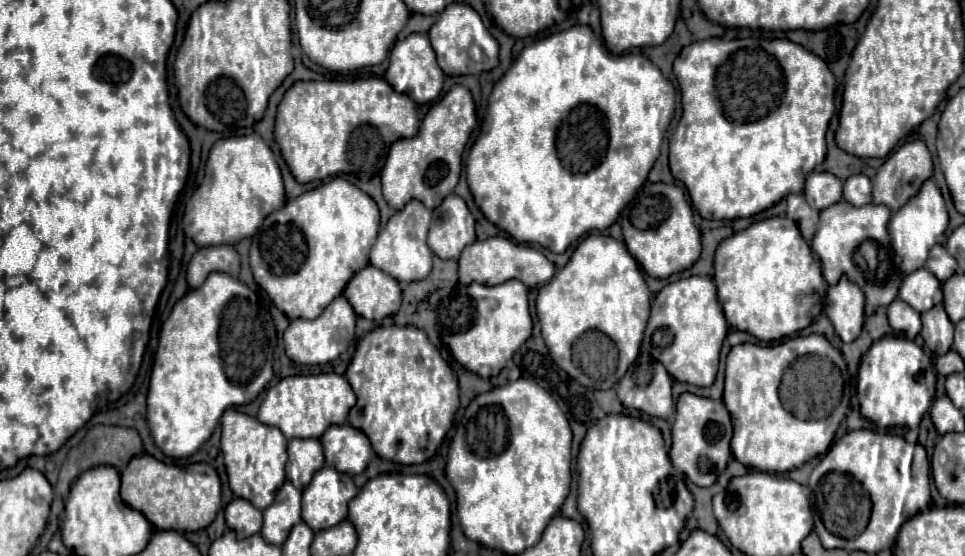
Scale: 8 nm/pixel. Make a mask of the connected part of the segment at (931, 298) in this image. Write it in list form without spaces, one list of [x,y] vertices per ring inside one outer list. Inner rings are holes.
[[[925,268],[907,274],[899,290],[899,298],[909,306],[913,306],[917,312],[931,310],[939,302],[939,296],[941,296],[941,282]]]

